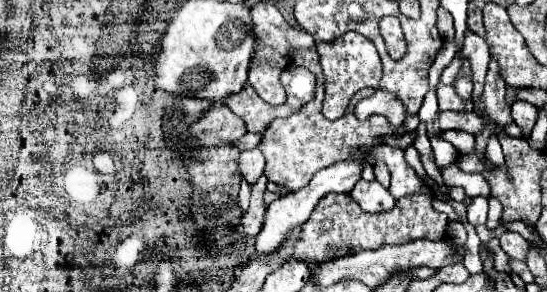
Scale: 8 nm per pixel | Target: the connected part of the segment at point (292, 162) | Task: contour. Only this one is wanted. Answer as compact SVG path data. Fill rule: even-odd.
M300 48L298 52L294 52L290 66L292 68L304 66L310 72L314 72L314 76L316 76L314 100L304 104L298 112L294 112L288 118L272 120L266 128L266 132L262 134L262 140L258 146L266 158L266 168L264 168L266 178L292 192L306 186L318 170L322 170L334 162L340 162L340 160L358 160L358 156L366 156L366 152L370 148L374 148L374 144L384 144L386 136L396 136L394 126L390 126L390 122L378 114L370 116L364 122L358 120L352 112L346 112L342 118L338 118L334 122L326 120L320 112L322 100L324 100L324 78L320 74L320 70L316 68L316 58L318 58L318 54L310 48Z

